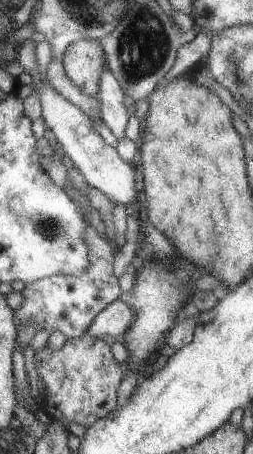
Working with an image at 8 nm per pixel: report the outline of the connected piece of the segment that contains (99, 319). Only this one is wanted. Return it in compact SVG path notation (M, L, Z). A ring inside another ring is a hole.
M119 299L105 307L87 329L87 334L96 338L98 335L110 337L124 337L128 327L134 321L134 309Z

